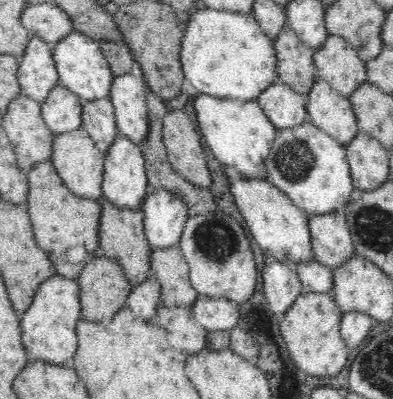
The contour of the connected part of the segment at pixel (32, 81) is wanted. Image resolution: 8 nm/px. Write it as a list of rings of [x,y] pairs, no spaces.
[[[34,34],[26,41],[25,52],[18,58],[17,82],[21,94],[41,103],[49,90],[59,83],[57,67],[51,58],[53,44]]]

